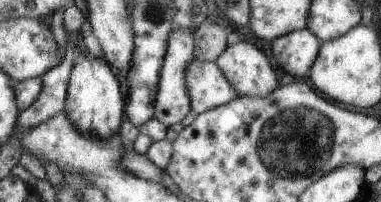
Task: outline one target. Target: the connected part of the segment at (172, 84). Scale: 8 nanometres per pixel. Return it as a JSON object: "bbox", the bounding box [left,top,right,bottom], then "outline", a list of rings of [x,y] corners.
{"bbox":[153,29,193,127],"outline":[[[174,29],[168,33],[165,55],[159,72],[157,93],[153,102],[153,118],[162,122],[165,127],[172,127],[180,123],[190,110],[189,94],[185,85],[185,66],[193,58],[193,31]]]}

